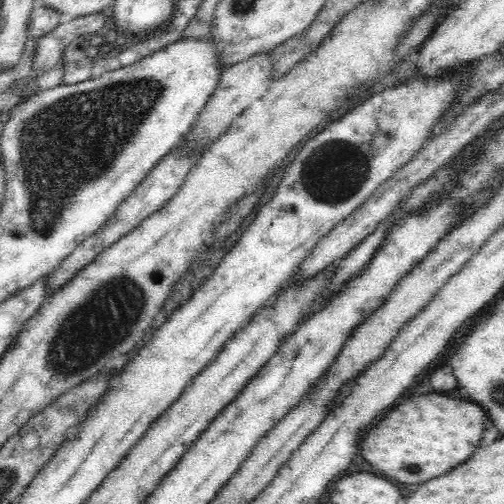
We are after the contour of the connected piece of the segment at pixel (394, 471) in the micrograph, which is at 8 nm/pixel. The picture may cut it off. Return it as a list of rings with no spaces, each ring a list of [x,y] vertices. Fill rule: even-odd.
[[[422,394],[406,398],[370,427],[359,440],[358,454],[370,462],[376,474],[384,474],[402,484],[422,484],[454,468],[454,462],[464,462],[478,448],[484,424],[486,414],[478,404],[444,394]]]

